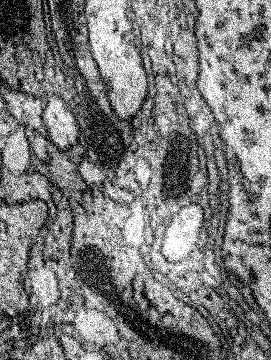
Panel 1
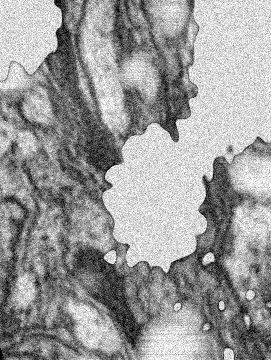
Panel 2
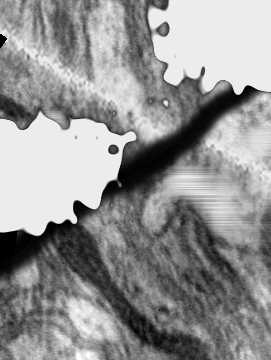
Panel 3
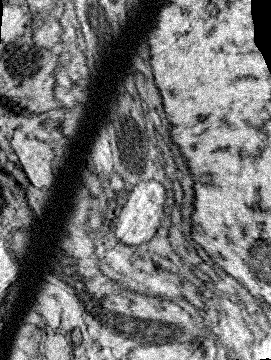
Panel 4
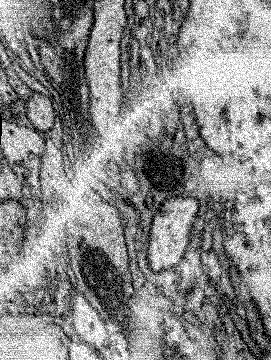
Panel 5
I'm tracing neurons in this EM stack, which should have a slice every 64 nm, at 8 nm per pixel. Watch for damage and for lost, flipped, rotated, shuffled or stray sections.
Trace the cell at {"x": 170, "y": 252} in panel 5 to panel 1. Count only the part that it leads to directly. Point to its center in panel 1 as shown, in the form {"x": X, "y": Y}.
{"x": 180, "y": 239}

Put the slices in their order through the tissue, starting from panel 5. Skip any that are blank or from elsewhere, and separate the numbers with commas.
5, 2, 4, 3, 1

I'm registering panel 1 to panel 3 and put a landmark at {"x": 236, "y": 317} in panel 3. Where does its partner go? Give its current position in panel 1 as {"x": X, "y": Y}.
{"x": 239, "y": 322}

